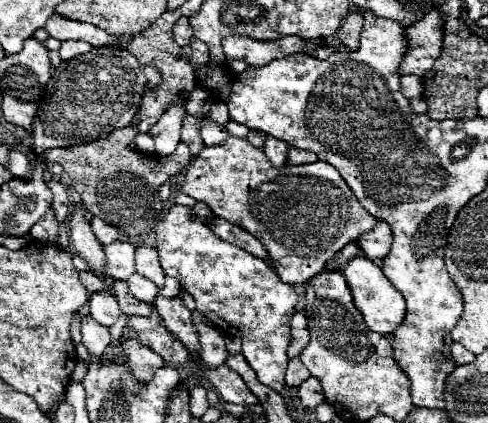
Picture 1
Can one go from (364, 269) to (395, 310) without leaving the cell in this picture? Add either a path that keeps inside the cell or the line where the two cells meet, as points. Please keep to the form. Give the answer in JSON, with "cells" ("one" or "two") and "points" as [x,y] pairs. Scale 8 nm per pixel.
{"cells":"one","points":[[382,290]]}

